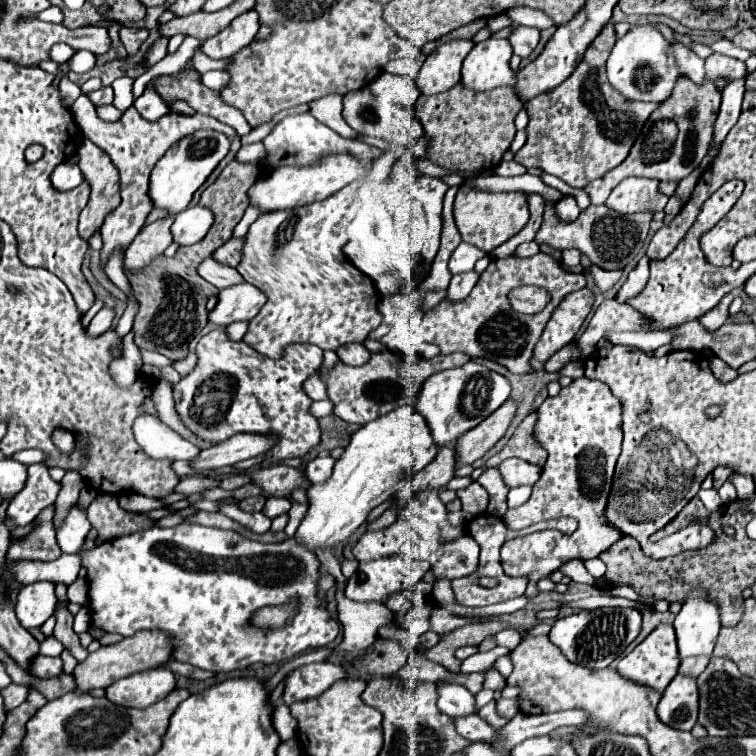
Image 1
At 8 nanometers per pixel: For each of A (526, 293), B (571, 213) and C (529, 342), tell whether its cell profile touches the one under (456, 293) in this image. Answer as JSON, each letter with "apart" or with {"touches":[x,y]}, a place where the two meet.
{"A":"apart","B":"apart","C":{"touches":[467,295]}}

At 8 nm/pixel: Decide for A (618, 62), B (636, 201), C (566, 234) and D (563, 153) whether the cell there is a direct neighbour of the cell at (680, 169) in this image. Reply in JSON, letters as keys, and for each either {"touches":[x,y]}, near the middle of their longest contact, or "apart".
{"A":{"touches":[672,91]},"B":{"touches":[626,178]},"C":{"touches":[598,204]},"D":{"touches":[629,151]}}

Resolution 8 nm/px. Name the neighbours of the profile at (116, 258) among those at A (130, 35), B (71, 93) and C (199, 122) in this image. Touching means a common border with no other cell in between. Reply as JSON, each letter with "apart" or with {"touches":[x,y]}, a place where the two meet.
{"A":"apart","B":"apart","C":{"touches":[111,252]}}

